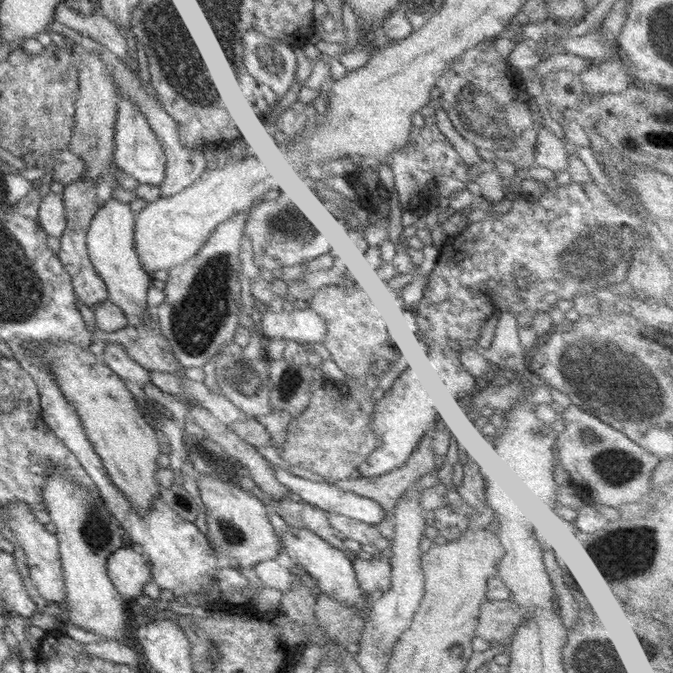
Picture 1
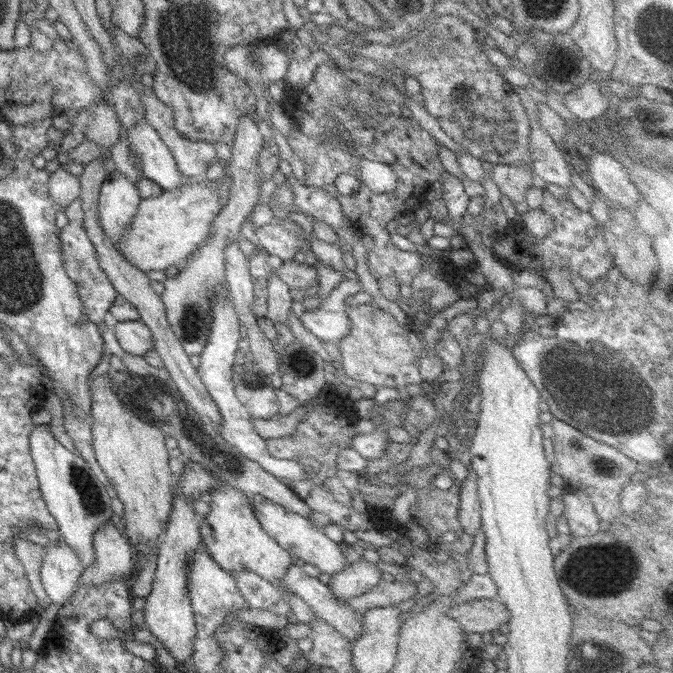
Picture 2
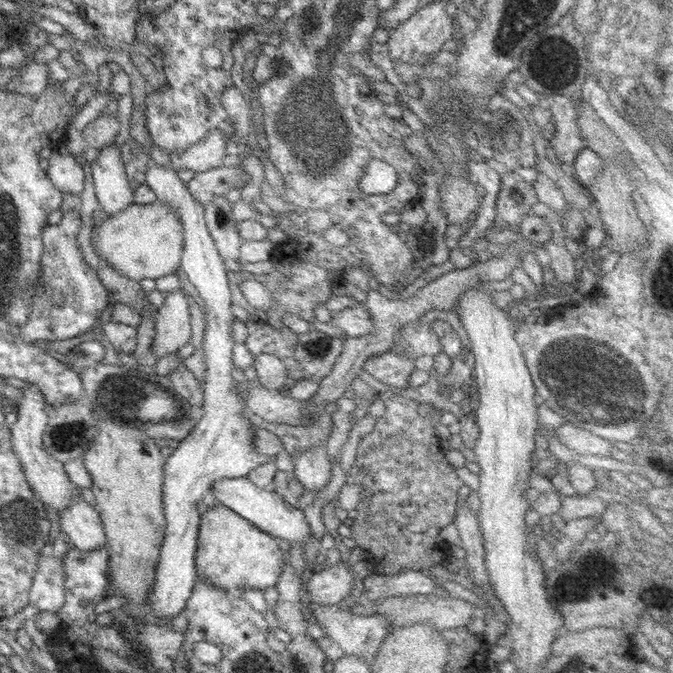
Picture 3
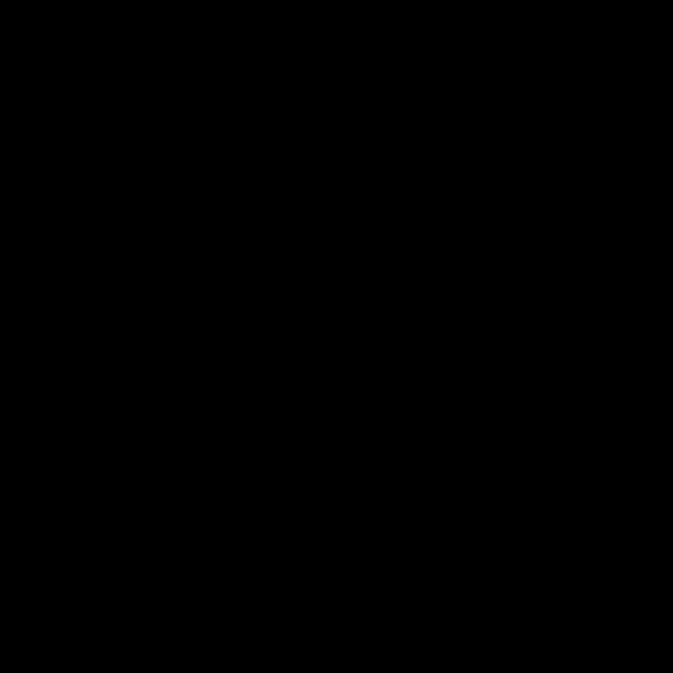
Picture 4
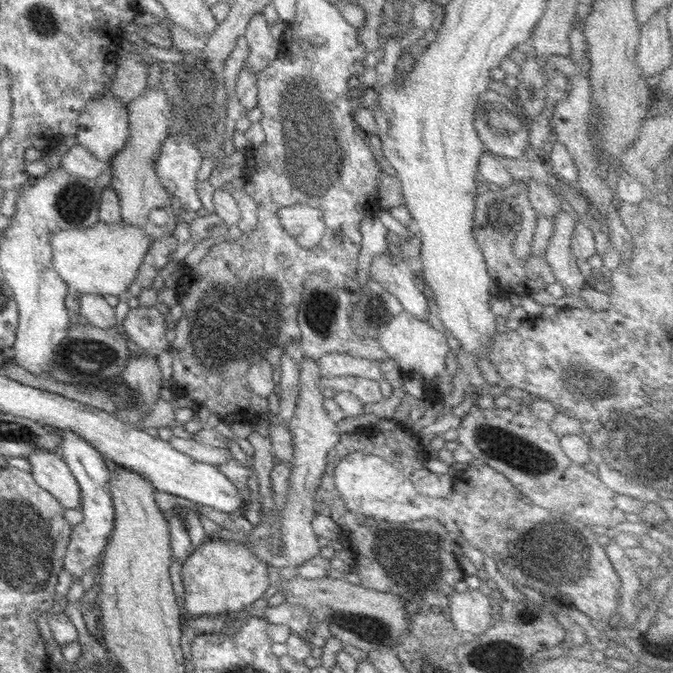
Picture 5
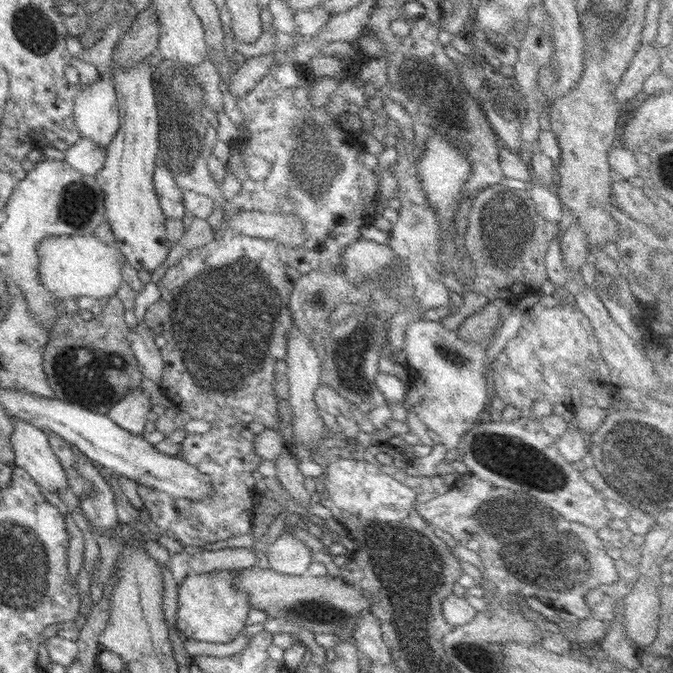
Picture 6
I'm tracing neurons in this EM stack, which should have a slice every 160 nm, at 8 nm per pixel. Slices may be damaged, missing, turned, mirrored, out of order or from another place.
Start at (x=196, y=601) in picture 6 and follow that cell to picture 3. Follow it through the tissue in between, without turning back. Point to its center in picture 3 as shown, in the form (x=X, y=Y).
(x=231, y=554)

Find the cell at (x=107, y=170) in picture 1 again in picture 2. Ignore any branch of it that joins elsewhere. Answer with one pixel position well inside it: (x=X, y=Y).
(x=96, y=295)

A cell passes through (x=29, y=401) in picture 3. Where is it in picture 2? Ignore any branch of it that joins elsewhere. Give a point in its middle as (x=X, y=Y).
(x=75, y=497)

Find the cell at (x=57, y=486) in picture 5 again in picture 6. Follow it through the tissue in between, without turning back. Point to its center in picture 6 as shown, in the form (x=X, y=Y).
(x=33, y=452)

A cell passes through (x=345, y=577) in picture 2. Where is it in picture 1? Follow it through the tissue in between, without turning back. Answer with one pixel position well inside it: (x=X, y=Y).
(x=374, y=575)

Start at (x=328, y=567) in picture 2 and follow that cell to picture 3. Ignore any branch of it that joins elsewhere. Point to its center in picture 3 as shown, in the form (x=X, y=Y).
(x=266, y=510)

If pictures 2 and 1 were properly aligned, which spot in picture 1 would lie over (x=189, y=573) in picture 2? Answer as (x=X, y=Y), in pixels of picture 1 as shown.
(x=180, y=579)

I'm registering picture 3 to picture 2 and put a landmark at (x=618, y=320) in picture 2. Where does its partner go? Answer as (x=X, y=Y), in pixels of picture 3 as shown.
(x=619, y=316)

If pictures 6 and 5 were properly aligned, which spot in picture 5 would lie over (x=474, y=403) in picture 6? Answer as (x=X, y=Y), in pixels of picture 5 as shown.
(x=465, y=391)

